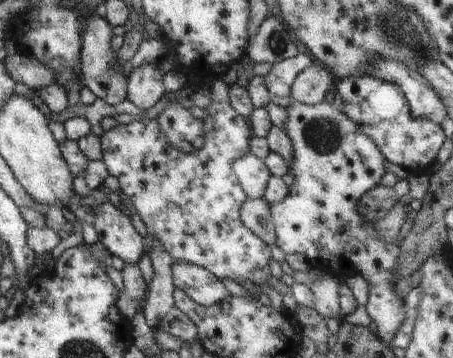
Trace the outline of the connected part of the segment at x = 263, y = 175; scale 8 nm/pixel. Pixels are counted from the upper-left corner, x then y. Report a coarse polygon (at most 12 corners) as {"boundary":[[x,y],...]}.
{"boundary":[[251,152],[233,162],[248,199],[262,199],[271,177]]}

